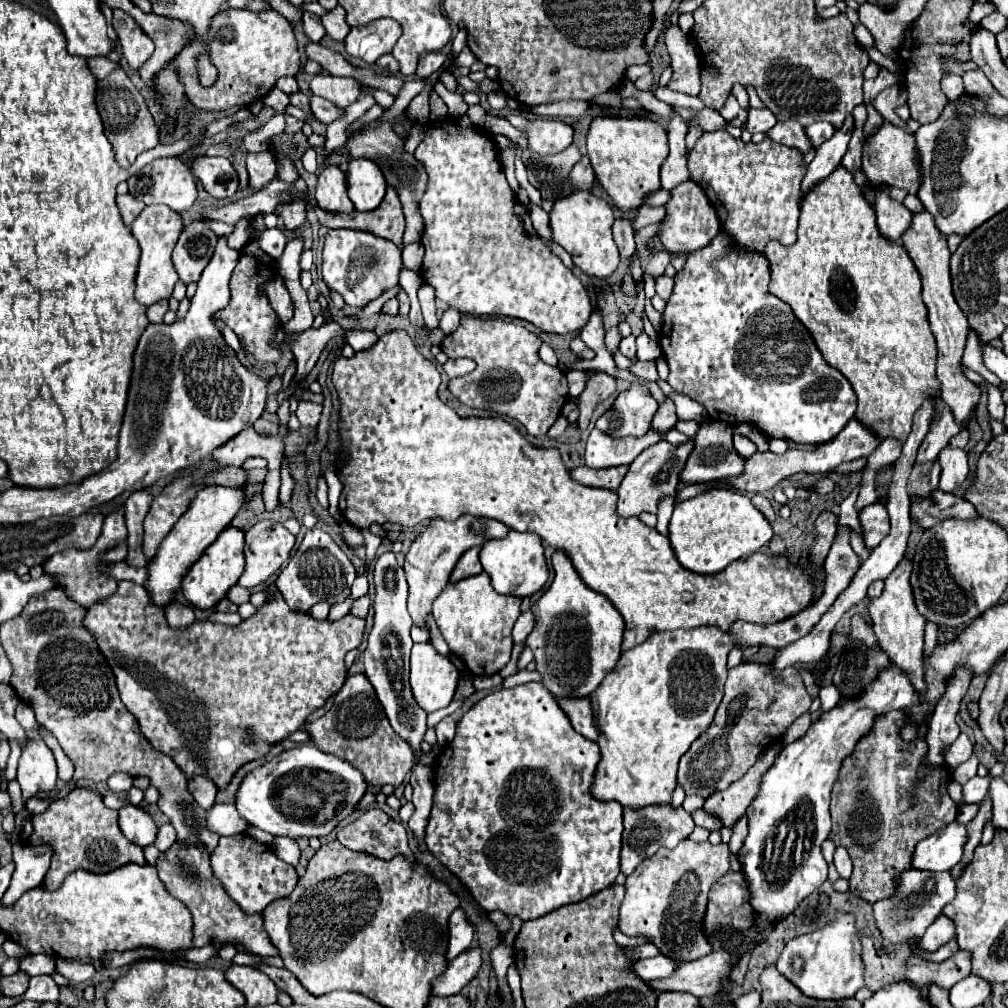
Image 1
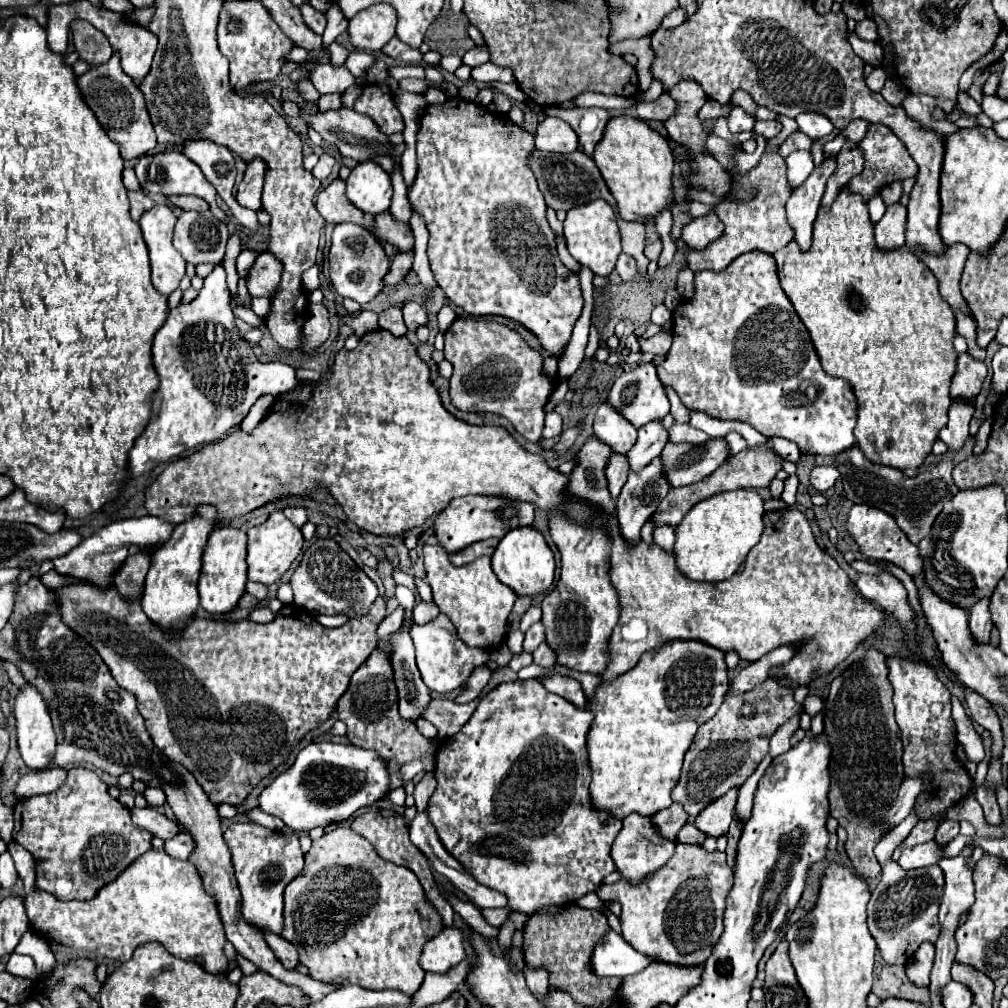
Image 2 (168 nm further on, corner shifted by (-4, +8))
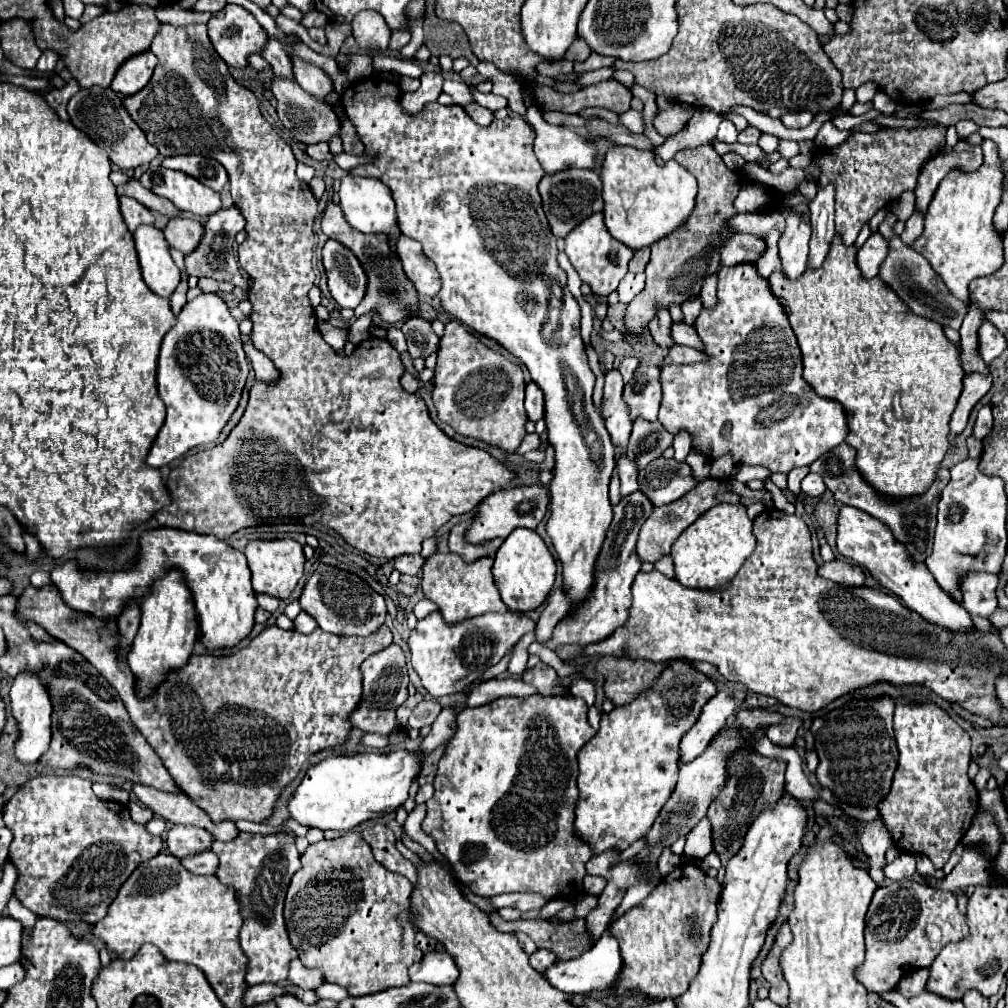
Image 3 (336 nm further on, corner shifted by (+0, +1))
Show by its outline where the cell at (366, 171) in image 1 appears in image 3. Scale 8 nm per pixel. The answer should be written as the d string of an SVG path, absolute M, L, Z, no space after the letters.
M348 174L342 178L340 186L340 206L348 220L348 224L360 232L384 232L384 234L400 234L396 212L394 212L394 200L384 182L378 182L378 178L364 178Z

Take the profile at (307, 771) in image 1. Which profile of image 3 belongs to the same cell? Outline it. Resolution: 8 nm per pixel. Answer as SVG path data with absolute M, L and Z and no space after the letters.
M404 748L388 754L362 752L354 756L328 756L308 768L286 808L290 818L302 826L348 832L366 820L398 810L406 802L410 782L418 776L420 766L422 760L418 754L406 752Z

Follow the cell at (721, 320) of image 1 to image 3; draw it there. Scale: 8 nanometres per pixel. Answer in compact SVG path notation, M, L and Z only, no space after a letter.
M742 262L742 264L736 264L736 266L722 266L720 268L720 272L718 272L718 304L712 306L712 308L702 308L700 316L696 318L694 328L696 328L696 334L698 334L700 342L704 344L702 352L708 356L708 360L698 362L698 364L690 364L690 366L666 366L666 368L662 368L660 384L662 384L664 398L662 398L658 420L666 430L670 430L670 432L688 430L690 436L694 438L692 448L696 448L698 452L702 452L702 454L706 454L710 458L718 458L718 456L722 456L726 452L732 452L736 464L764 464L764 466L770 468L770 472L788 472L788 470L792 470L796 466L810 466L822 454L834 450L836 446L840 446L846 440L848 416L846 416L842 404L836 402L836 400L818 396L812 390L812 386L804 380L804 376L802 376L802 352L800 352L800 346L798 346L796 336L792 332L792 326L790 326L788 318L786 318L786 312L782 310L778 298L772 294L768 280L758 274L754 264Z

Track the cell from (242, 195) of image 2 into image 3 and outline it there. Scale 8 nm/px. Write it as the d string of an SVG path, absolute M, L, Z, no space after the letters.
M230 206L230 208L222 208L218 210L216 214L212 214L208 218L208 222L204 224L204 242L200 242L200 246L188 254L184 260L186 260L186 270L190 276L208 276L208 278L214 278L218 282L232 282L236 284L240 280L240 272L238 272L238 262L236 262L236 256L232 252L232 242L234 242L234 236L246 226L246 220L242 216L242 212L236 208L236 206Z

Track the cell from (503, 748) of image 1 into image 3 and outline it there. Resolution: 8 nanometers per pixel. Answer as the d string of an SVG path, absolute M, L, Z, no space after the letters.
M504 696L498 698L490 704L478 706L478 708L464 708L456 722L458 722L458 732L456 736L448 742L440 762L438 762L438 772L434 778L434 796L426 802L428 812L426 818L422 822L422 830L432 836L432 840L436 842L438 852L450 862L450 866L454 868L454 874L460 882L464 882L474 894L478 896L496 896L502 892L530 892L530 894L542 894L546 900L554 900L554 898L568 898L568 900L576 900L578 896L584 894L584 886L582 880L586 876L586 862L594 856L594 848L582 840L580 836L576 836L574 832L574 810L576 810L576 802L578 802L578 786L576 786L576 776L578 776L578 762L576 762L576 754L580 752L580 748L594 736L594 728L588 724L586 718L588 712L588 704L582 698L574 698L574 696L526 696L526 698L518 698L518 696Z

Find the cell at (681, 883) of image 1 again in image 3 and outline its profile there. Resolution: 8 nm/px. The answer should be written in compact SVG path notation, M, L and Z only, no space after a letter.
M692 862L674 868L660 884L634 908L624 912L610 930L620 942L624 970L616 982L618 994L640 988L648 996L678 998L698 974L702 954L710 942L710 930L716 922L720 882L710 878Z

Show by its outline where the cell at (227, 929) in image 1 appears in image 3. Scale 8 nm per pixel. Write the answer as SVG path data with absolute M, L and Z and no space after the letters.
M298 958L290 962L288 978L290 978L296 986L300 986L300 988L304 988L304 990L312 990L312 988L324 984L324 976L322 976L318 970L308 970L308 968L304 968Z

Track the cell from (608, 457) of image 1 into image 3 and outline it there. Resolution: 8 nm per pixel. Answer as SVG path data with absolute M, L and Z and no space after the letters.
M612 368L606 372L606 382L604 382L604 398L602 398L602 406L600 406L600 414L604 418L606 430L612 438L612 444L626 450L628 440L630 440L630 432L632 432L632 422L628 418L628 406L624 406L622 400L622 374Z

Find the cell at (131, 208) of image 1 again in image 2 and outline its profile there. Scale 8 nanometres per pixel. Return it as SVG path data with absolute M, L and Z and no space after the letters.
M128 191L128 199L130 199L130 215L134 221L138 221L142 213L154 207L154 201L144 191Z

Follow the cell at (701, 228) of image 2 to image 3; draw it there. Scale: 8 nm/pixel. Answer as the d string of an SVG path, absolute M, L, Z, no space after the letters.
M730 234L718 246L722 266L736 266L740 262L756 262L764 254L764 242L752 234Z

